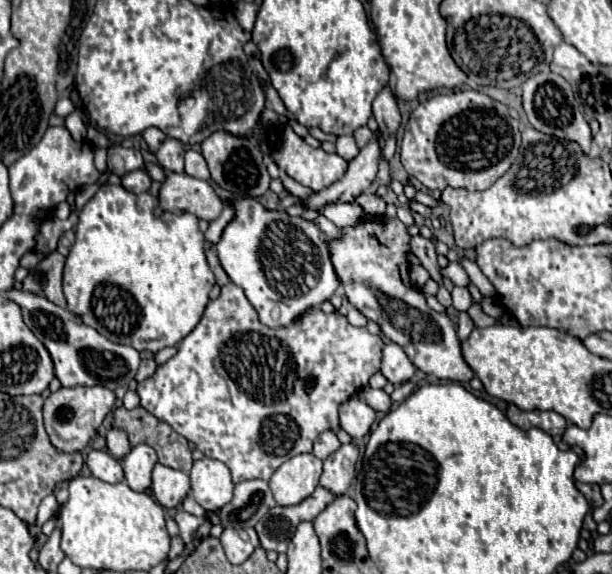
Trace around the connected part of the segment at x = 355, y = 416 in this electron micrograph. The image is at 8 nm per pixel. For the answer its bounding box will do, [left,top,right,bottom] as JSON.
[339,397,375,439]

